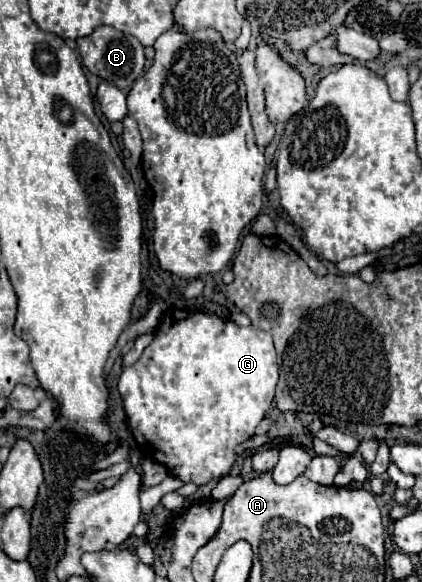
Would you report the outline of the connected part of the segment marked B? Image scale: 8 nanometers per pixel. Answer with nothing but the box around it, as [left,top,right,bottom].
[76,26,144,92]

